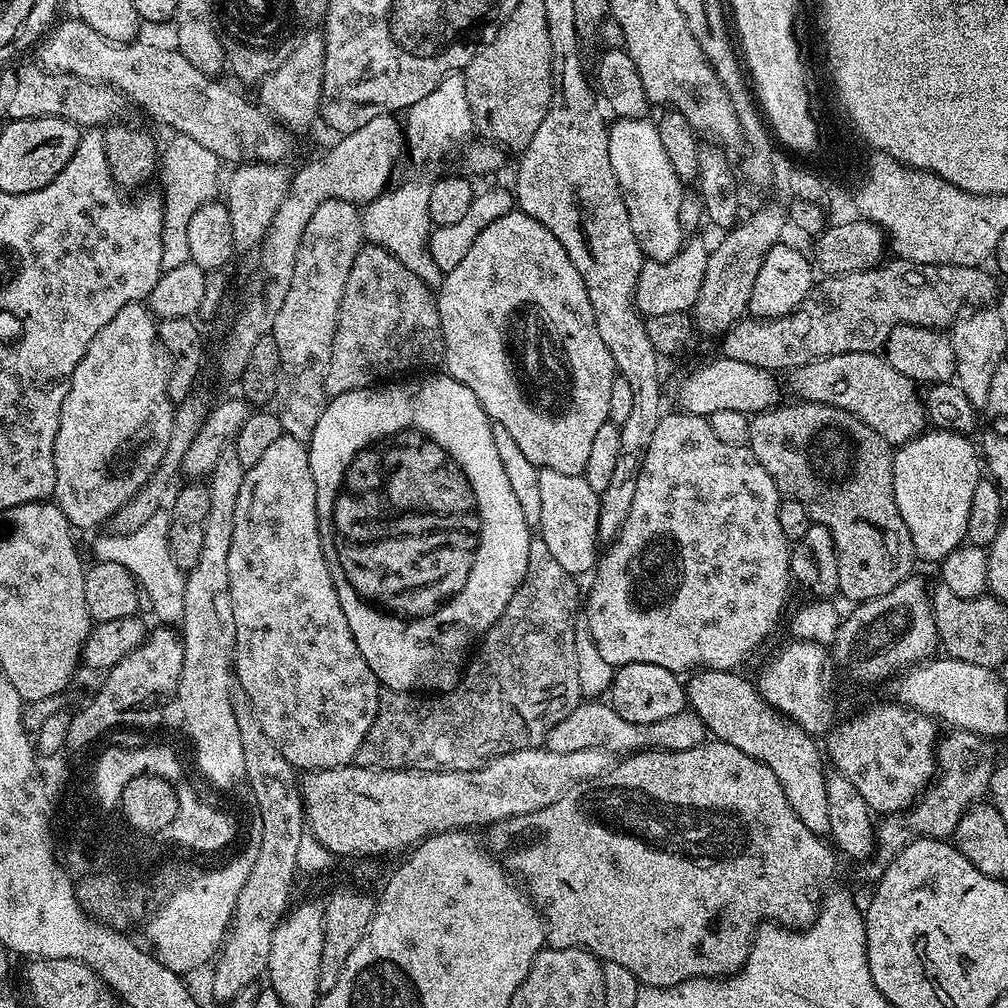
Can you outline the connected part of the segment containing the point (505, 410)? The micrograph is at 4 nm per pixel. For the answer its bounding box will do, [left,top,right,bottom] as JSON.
[435,210,616,476]

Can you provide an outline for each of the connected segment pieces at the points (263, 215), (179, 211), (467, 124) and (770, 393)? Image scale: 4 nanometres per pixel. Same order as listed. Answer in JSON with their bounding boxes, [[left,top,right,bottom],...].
[[226,162,290,253],[158,134,222,270],[402,75,474,164],[675,355,781,416]]

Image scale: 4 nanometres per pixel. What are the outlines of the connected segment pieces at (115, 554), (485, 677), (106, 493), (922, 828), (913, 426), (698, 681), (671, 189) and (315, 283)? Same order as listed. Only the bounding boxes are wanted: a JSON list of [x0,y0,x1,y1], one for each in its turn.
[[92,510,186,626],[355,538,582,772],[54,302,174,529],[875,730,997,862],[787,352,925,446],[686,668,831,837],[609,119,686,260],[271,200,365,442]]

